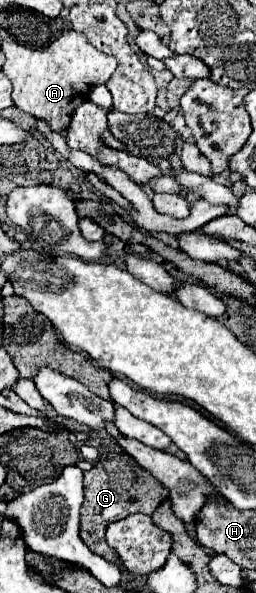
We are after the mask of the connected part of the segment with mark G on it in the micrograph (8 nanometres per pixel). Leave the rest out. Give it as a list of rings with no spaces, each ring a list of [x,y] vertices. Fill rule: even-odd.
[[[102,448],[102,454],[94,462],[92,470],[84,472],[84,504],[80,510],[80,538],[86,542],[86,546],[106,558],[108,562],[118,562],[116,550],[112,550],[104,538],[104,530],[110,522],[116,522],[120,518],[126,518],[134,512],[142,514],[152,514],[164,498],[168,498],[166,486],[158,484],[158,480],[152,478],[148,470],[138,466],[138,462],[118,450],[118,448]]]

